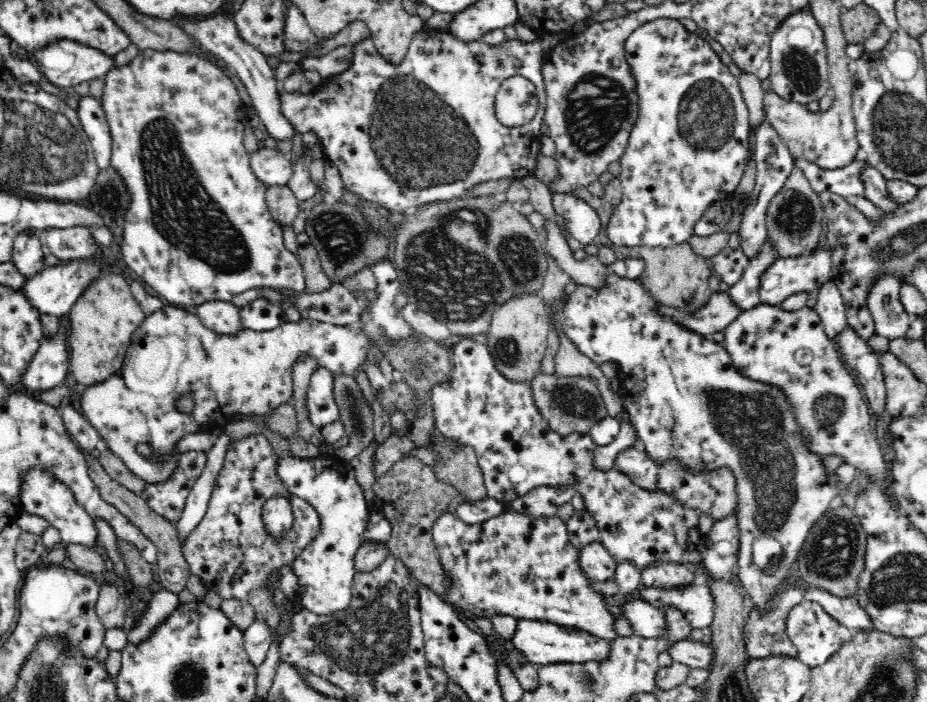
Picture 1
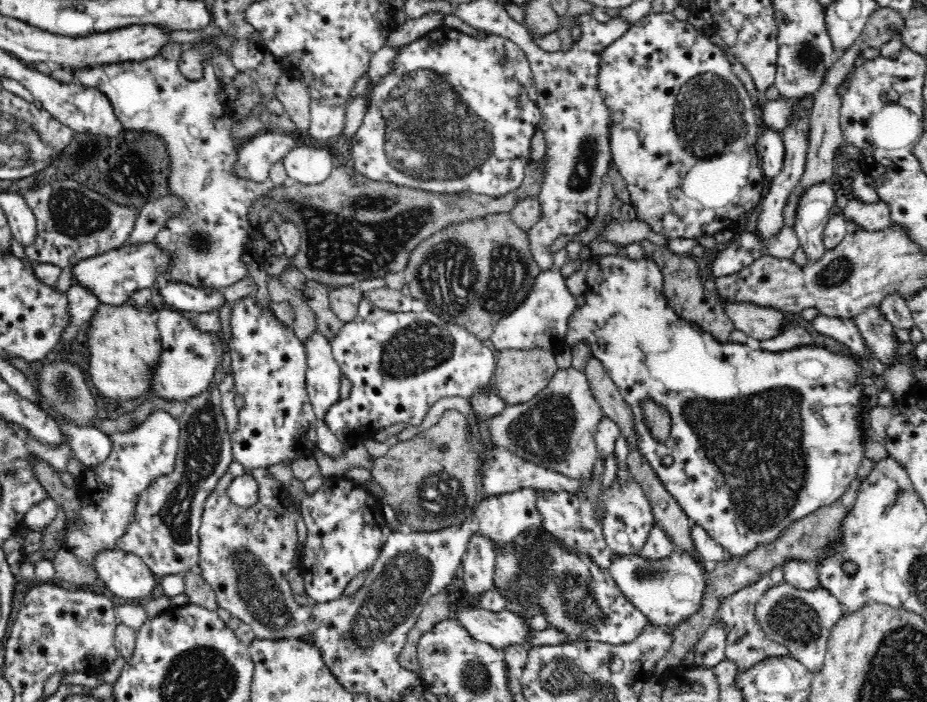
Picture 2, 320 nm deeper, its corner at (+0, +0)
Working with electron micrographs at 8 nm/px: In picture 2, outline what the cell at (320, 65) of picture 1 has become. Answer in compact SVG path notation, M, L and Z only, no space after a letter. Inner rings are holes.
M438 11L426 12L415 19L406 19L387 38L388 46L404 46L423 37L428 31L434 30L443 24L446 14Z

